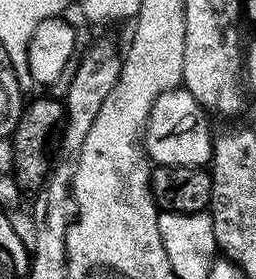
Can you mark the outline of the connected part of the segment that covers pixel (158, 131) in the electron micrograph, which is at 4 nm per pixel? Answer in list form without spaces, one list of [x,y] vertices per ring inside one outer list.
[[[177,87],[158,95],[144,128],[142,144],[145,153],[156,165],[207,166],[212,160],[214,129],[208,126],[209,114],[190,95],[190,91]]]

